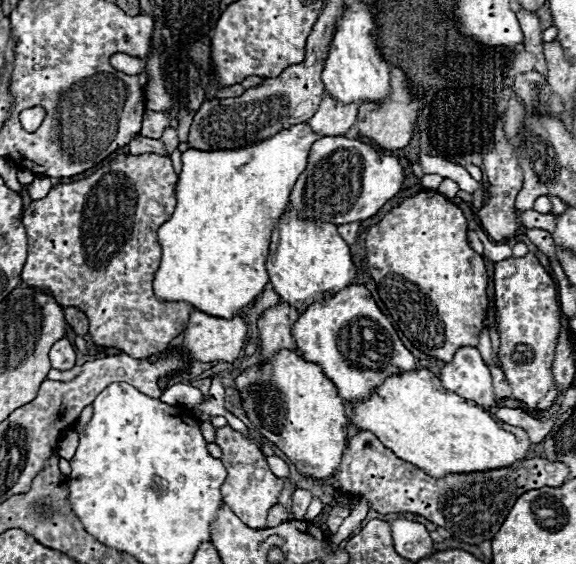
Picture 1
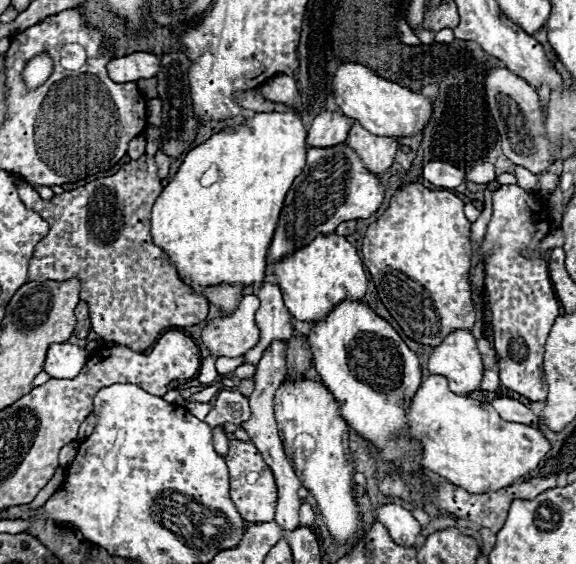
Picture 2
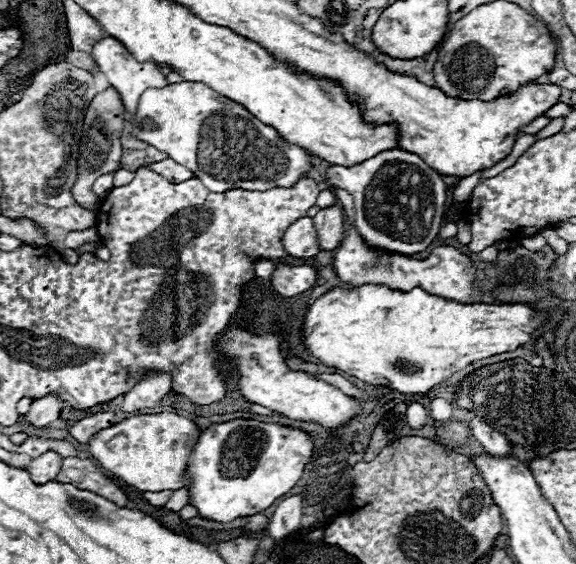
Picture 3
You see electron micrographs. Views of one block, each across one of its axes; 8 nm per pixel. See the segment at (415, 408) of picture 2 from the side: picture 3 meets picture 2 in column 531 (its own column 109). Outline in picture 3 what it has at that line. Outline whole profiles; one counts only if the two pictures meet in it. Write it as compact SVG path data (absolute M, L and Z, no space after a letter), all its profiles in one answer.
M134 414L118 424L112 424L86 442L90 456L100 462L102 468L142 492L178 490L184 486L184 470L198 440L200 428L178 414Z

